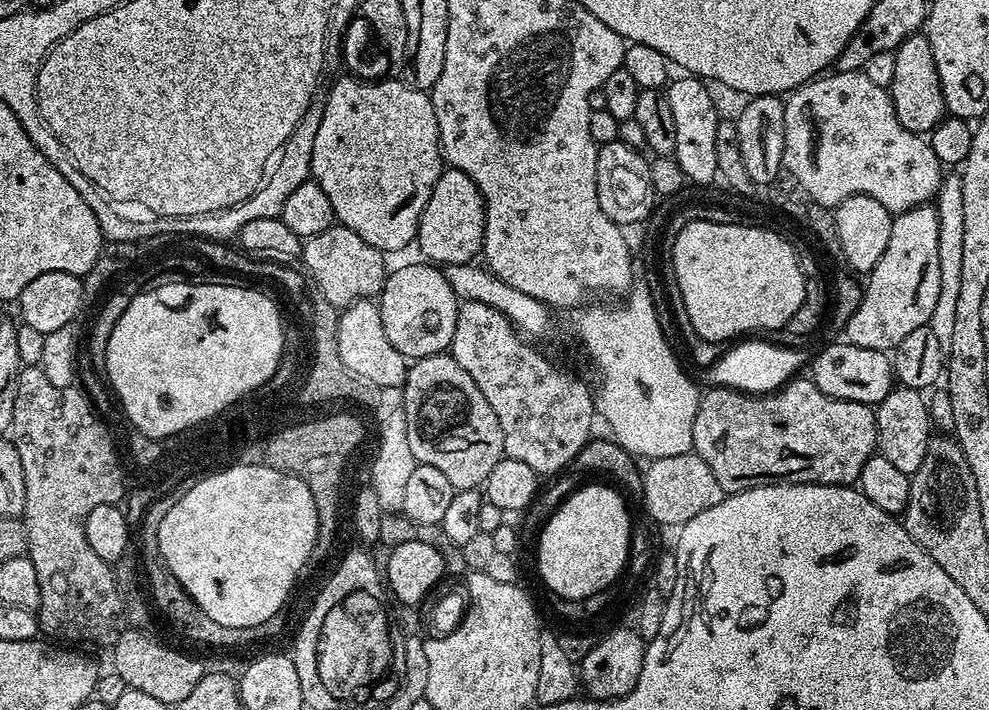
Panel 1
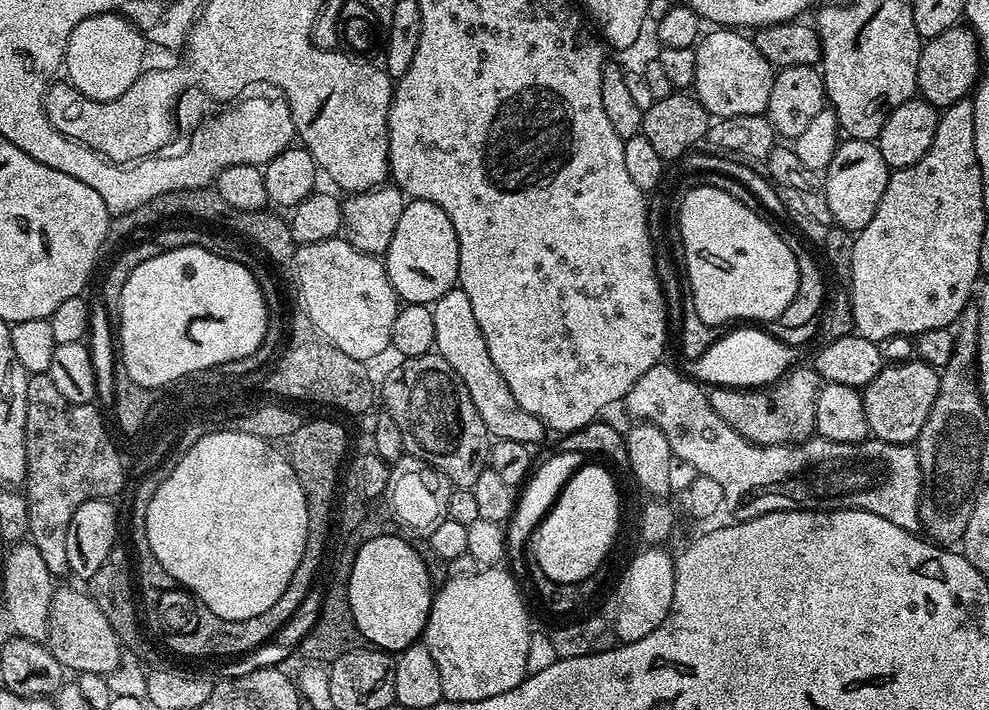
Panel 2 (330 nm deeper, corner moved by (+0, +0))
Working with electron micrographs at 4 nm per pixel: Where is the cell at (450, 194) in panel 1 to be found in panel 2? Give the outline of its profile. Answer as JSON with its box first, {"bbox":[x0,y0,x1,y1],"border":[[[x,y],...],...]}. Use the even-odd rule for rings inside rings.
{"bbox":[386,199,459,304],"border":[[[409,199],[386,253],[388,277],[397,297],[404,304],[435,304],[442,294],[457,287],[459,265],[458,238],[450,218],[446,218],[446,210],[434,206],[434,202]]]}

